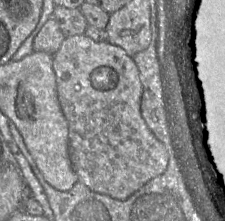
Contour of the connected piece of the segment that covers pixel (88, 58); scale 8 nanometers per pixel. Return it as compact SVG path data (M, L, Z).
M84 34L67 37L52 55L57 94L68 125L68 154L73 170L90 190L125 200L149 180L161 175L168 163L167 152L141 116L142 84L132 57L107 41L95 42Z

